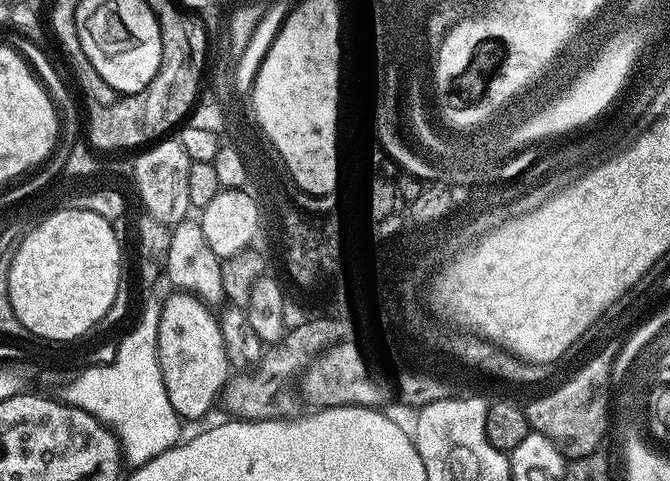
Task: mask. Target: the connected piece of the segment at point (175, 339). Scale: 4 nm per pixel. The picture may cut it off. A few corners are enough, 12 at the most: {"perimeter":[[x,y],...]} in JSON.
{"perimeter":[[163,297],[158,362],[170,406],[200,420],[230,380],[220,321]]}

